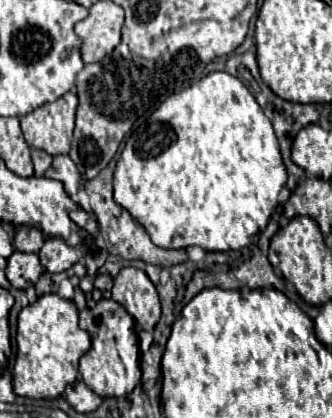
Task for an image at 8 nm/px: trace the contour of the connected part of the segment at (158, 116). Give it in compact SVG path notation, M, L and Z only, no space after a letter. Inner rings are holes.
M214 71L214 73L206 75L204 79L200 79L198 83L190 85L188 89L182 89L182 91L170 95L150 115L144 131L138 131L136 135L128 137L128 141L120 153L120 159L116 163L112 185L114 185L114 201L118 205L122 205L126 211L130 211L130 215L146 229L146 233L150 235L154 245L158 245L162 249L186 249L190 245L198 245L206 251L234 251L234 249L242 249L242 247L250 245L252 239L266 229L268 219L278 205L278 193L286 185L286 167L284 167L282 157L280 157L278 139L276 139L274 129L272 129L272 123L264 115L264 111L260 109L260 105L252 97L252 93L242 85L240 79L232 77L230 73Z

